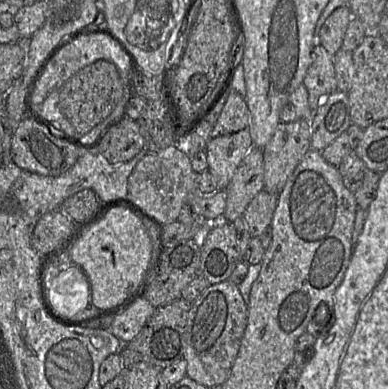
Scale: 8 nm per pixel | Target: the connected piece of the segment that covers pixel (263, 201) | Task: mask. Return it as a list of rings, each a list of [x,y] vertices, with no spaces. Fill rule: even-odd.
[[[264,189],[248,204],[243,217],[251,237],[260,237],[270,228],[277,204],[278,194],[271,194]]]

